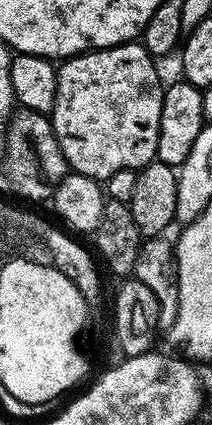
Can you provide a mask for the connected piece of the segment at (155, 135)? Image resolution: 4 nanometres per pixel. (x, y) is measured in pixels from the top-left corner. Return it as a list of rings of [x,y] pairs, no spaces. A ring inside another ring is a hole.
[[[130,42],[114,48],[82,52],[79,56],[68,57],[57,68],[57,89],[51,119],[66,165],[72,171],[104,182],[118,170],[140,170],[153,163],[159,142],[159,114],[163,114],[165,97],[161,76],[153,64],[156,64],[154,57],[150,56],[144,43]]]

